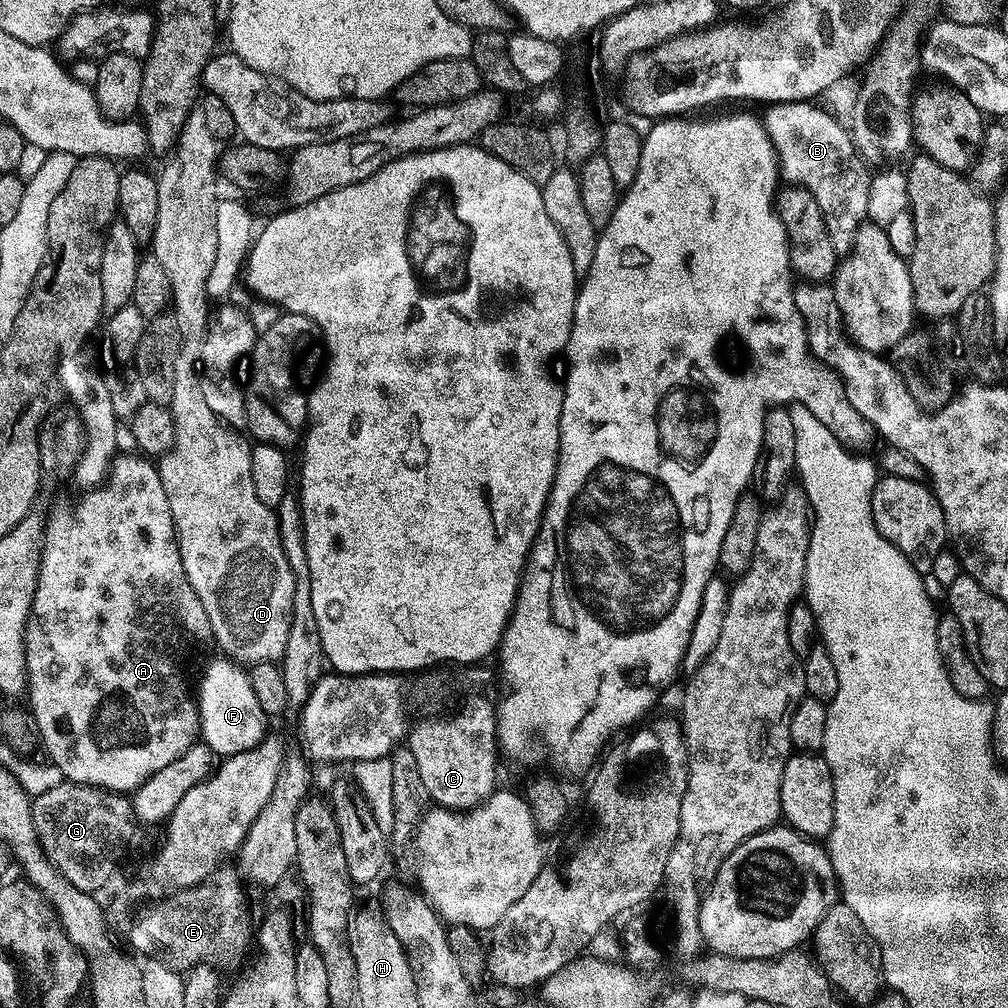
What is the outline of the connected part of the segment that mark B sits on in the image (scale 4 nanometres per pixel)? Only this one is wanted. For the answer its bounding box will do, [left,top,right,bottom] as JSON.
[762,100,873,234]

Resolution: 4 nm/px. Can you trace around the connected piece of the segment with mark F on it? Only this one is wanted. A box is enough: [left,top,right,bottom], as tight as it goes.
[198,659,268,758]

